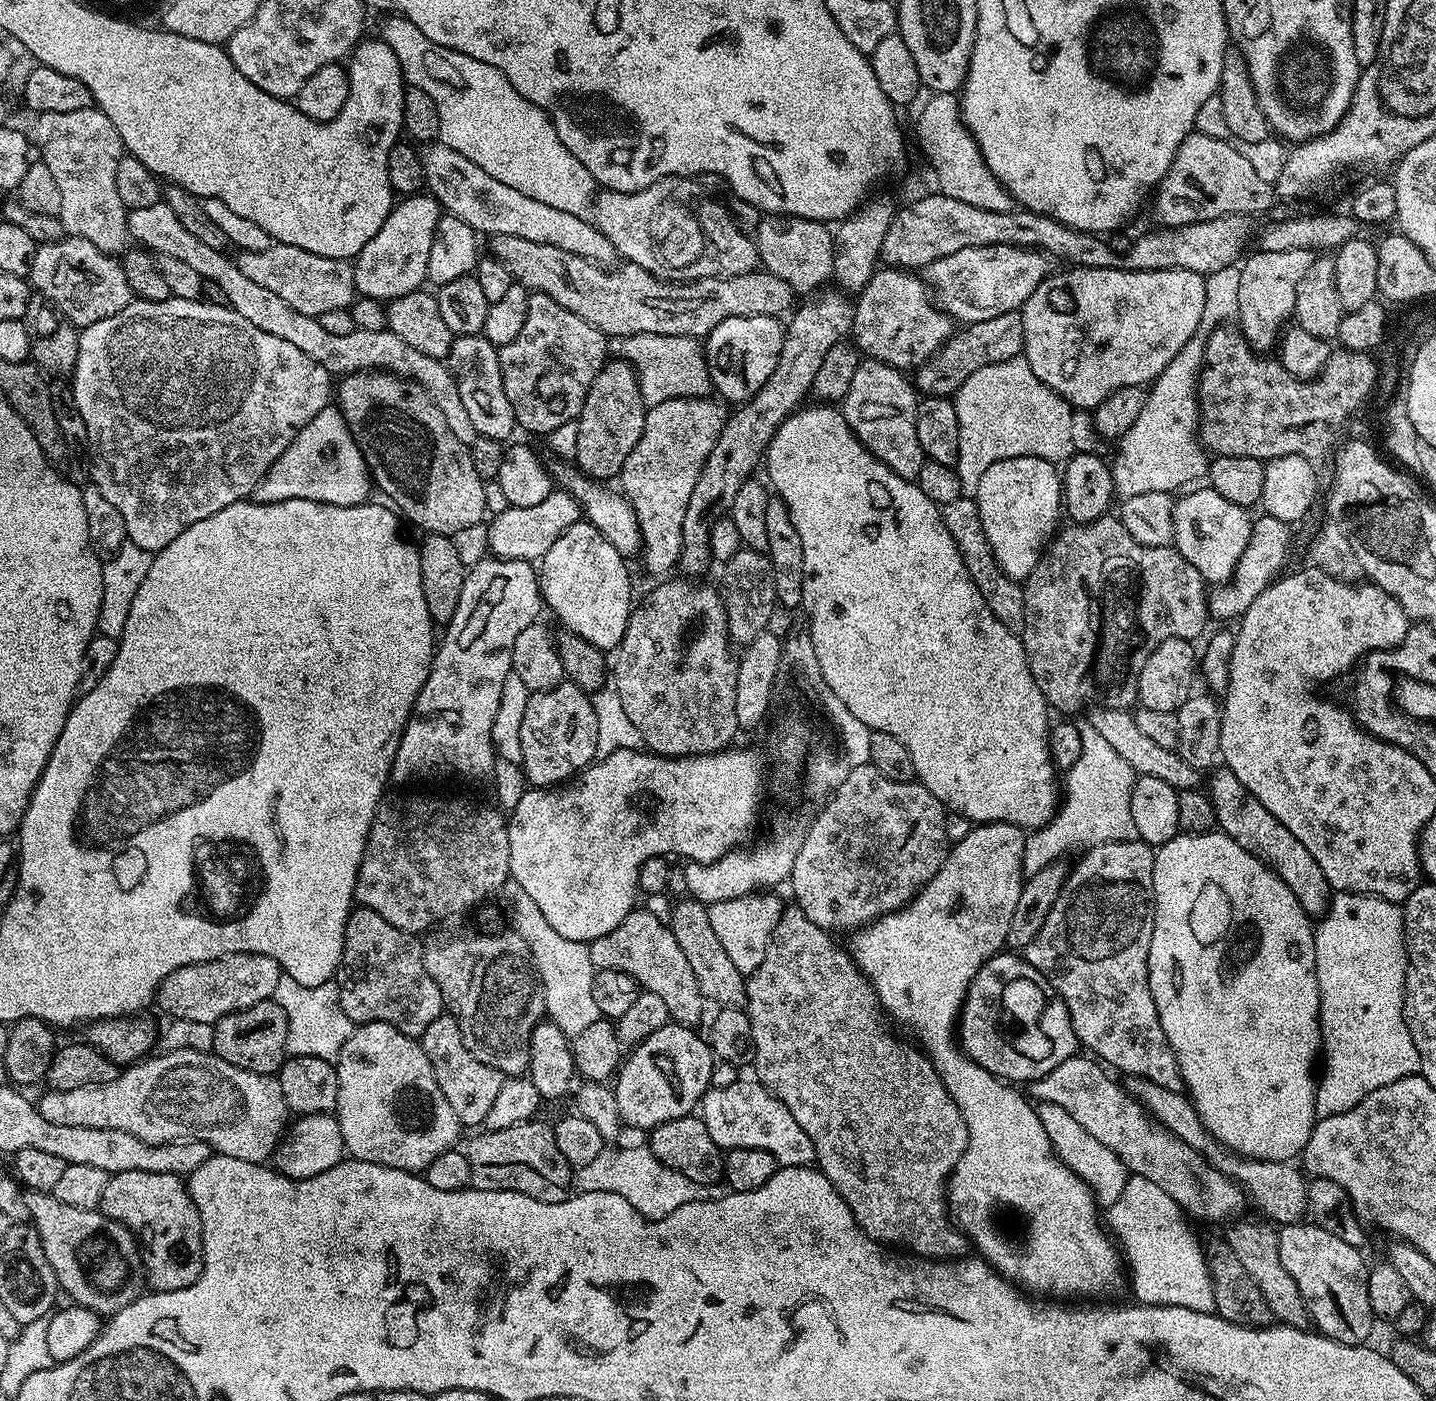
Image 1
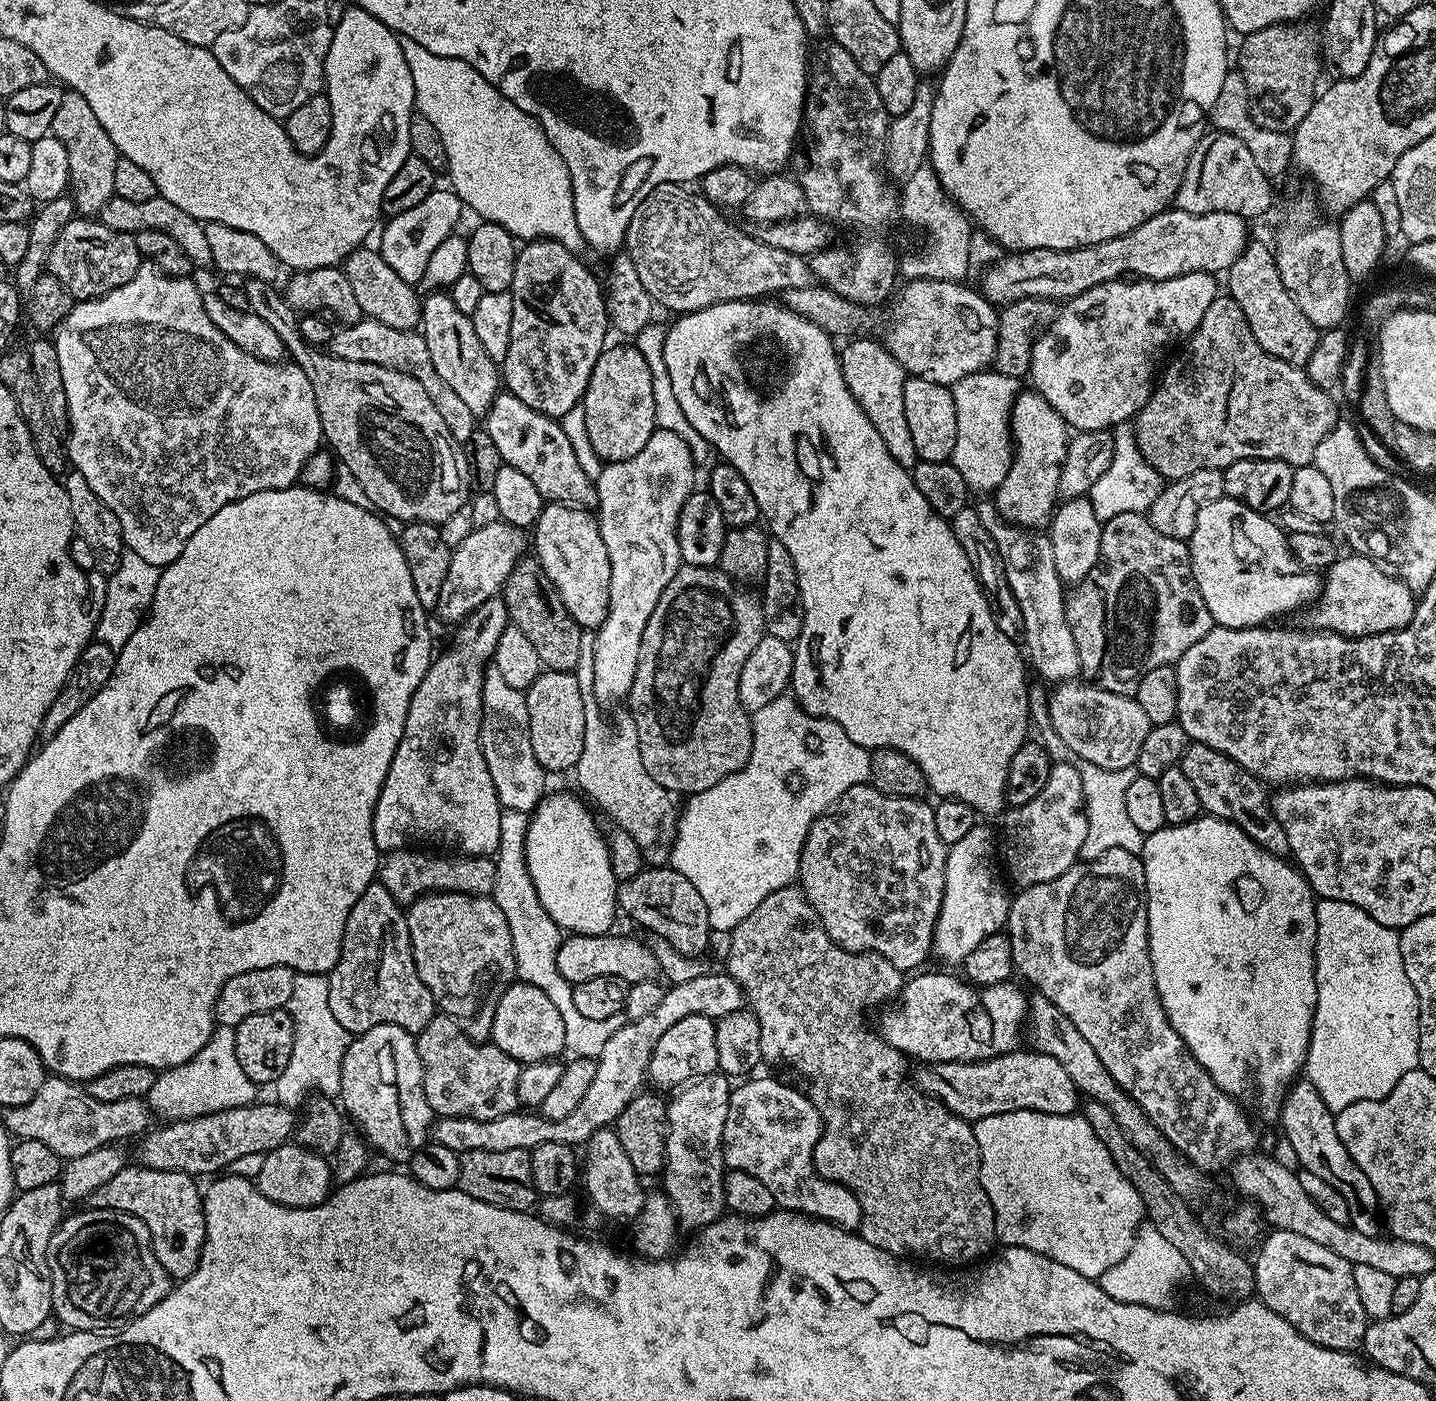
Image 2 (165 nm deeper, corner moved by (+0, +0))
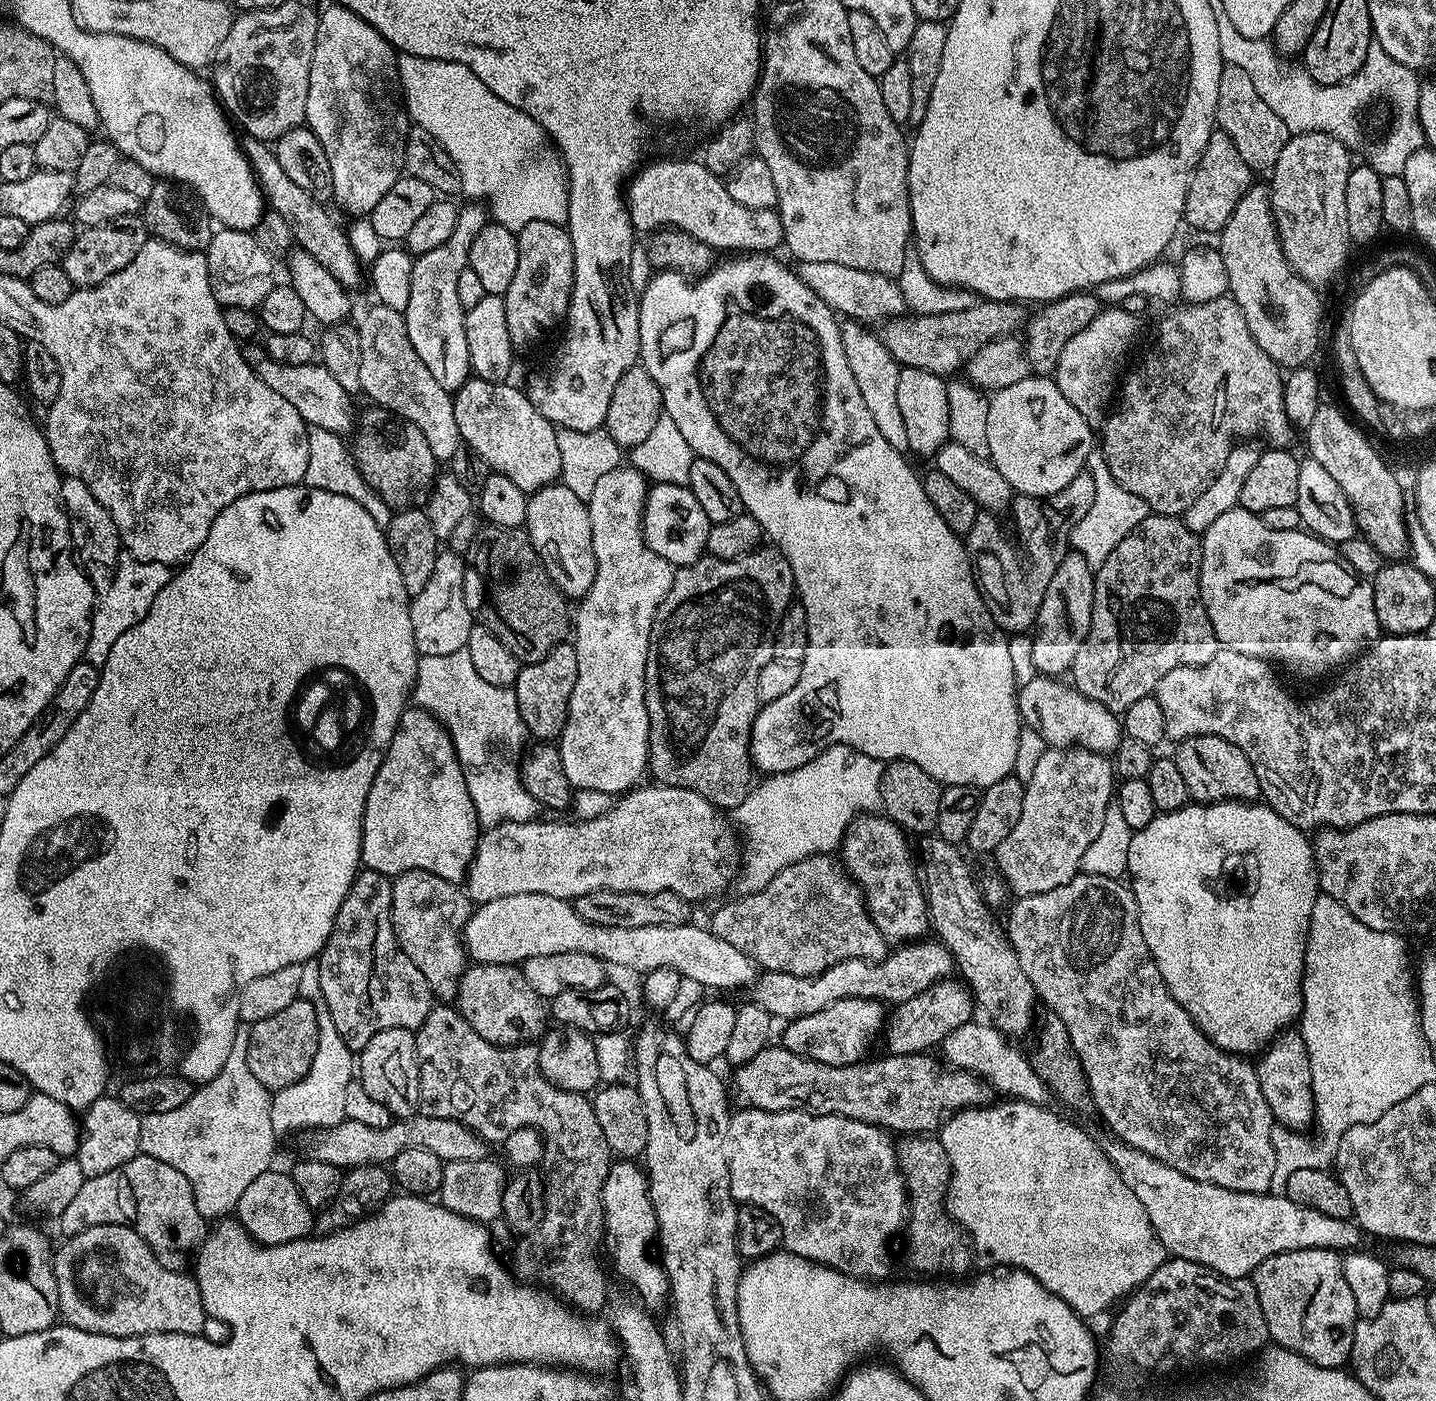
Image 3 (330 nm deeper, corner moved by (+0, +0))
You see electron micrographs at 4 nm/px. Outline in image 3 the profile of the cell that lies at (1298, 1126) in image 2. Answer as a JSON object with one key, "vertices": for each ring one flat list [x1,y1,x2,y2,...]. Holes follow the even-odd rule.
{"vertices":[[1281,1030,1271,1044,1259,1053,1254,1067,1266,1106,1270,1106,1272,1119,1279,1127,1289,1130,1308,1130,1316,1119,1314,1090,1310,1078,1310,1054,1306,1054,1306,1042,1298,1030]]}

